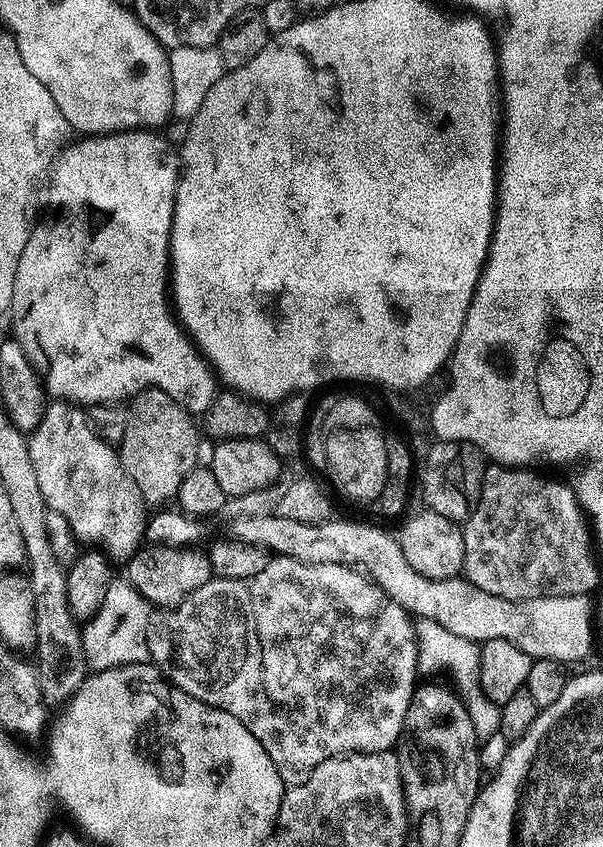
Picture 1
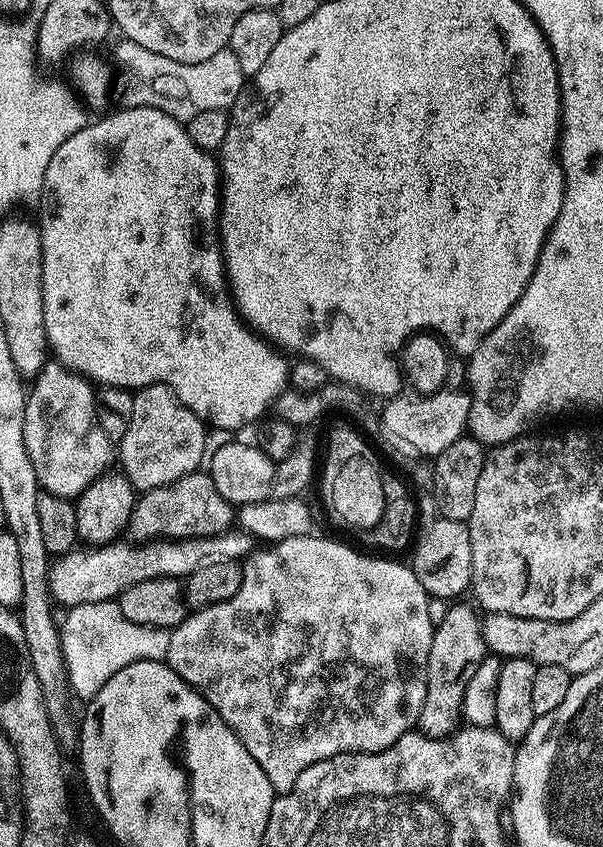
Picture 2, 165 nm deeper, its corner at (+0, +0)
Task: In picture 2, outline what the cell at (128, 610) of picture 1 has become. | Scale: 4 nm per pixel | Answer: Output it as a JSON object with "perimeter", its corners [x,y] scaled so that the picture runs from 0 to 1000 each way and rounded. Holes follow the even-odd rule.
{"perimeter":[[[192,708],[149,711],[136,715],[114,718],[104,726],[106,732],[103,727],[103,736],[98,738],[98,743],[100,767],[106,774],[106,792],[113,797],[113,811],[118,821],[124,825],[128,822],[134,829],[144,829],[158,824],[163,815],[169,815],[169,810],[176,810],[176,805],[182,805],[182,800],[189,800],[189,796],[196,796],[196,791],[202,791],[222,782],[272,779],[277,776],[280,743],[244,741],[216,734],[202,725],[202,720]]]}

